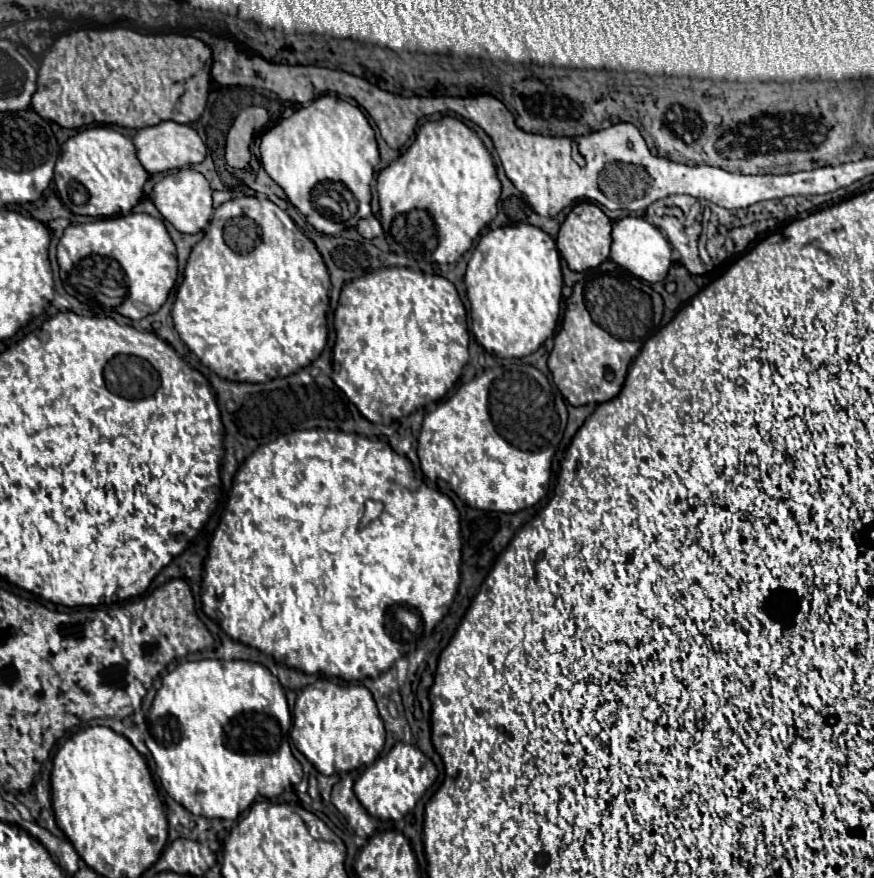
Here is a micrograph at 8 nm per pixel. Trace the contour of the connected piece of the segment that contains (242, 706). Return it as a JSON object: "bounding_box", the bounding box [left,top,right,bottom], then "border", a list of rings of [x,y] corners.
{"bounding_box":[147,660,303,820],"border":[[[195,660],[177,664],[163,678],[163,686],[155,694],[147,728],[153,738],[147,742],[147,748],[155,758],[163,788],[177,804],[199,816],[235,820],[255,800],[275,798],[303,778],[302,767],[289,745],[291,714],[283,686],[257,662]]]}

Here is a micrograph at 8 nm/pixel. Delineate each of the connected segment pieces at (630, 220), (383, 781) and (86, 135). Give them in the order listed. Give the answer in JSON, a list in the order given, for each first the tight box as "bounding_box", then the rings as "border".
[{"bounding_box":[611,216,671,282],"border":[[[625,216],[613,224],[611,260],[647,282],[661,282],[671,266],[671,246],[661,230],[653,224],[645,222],[639,216]]]},{"bounding_box":[353,742,437,820],"border":[[[397,742],[389,754],[377,758],[375,764],[365,770],[365,774],[355,782],[353,792],[373,818],[401,820],[409,810],[415,808],[417,800],[435,782],[435,778],[437,770],[433,762],[419,748]]]},{"bounding_box":[55,126,147,218],"border":[[[107,126],[85,128],[61,146],[61,156],[55,166],[55,188],[67,210],[73,214],[107,218],[127,214],[143,196],[147,172],[137,162],[131,138]]]}]

